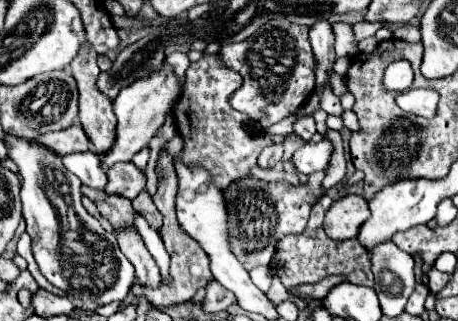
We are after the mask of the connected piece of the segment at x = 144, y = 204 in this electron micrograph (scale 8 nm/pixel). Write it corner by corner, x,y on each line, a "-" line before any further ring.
141,191
141,193
133,199
133,209
135,209
139,215
143,215
155,231
157,231
159,225
163,223
163,217
161,217
161,213
157,211
157,207
155,207
155,203
151,201
151,195
149,195
147,191

